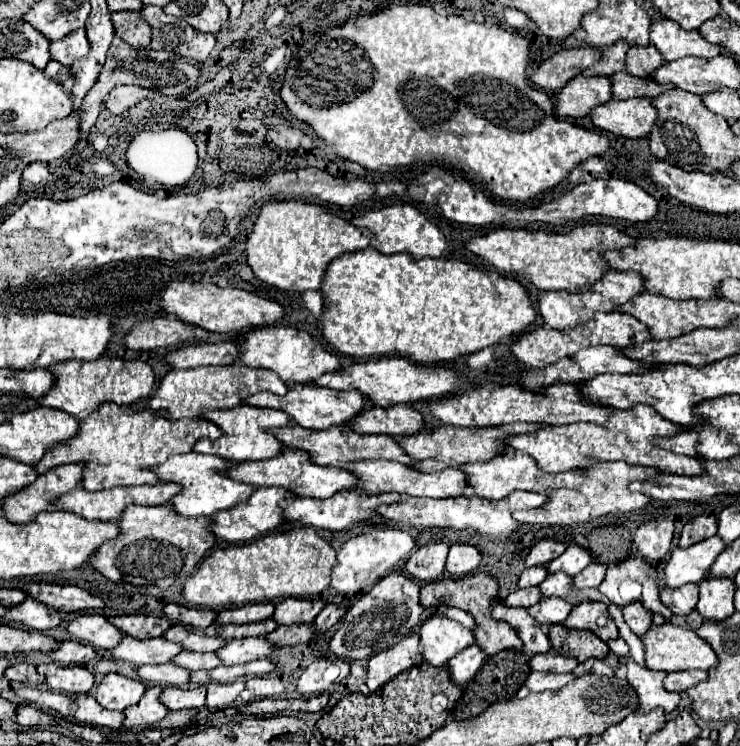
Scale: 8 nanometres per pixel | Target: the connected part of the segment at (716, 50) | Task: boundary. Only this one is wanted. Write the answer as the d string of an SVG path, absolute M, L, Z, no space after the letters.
M656 20L650 28L650 44L654 44L664 60L678 60L684 56L714 58L722 52L720 44L706 42L698 30L684 30L672 20Z

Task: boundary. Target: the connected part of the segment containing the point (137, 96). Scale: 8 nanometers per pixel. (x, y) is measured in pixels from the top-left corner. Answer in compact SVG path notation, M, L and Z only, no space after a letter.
M116 86L108 100L106 100L106 108L112 114L122 114L126 112L130 106L134 106L136 102L144 100L144 98L152 98L154 90L150 88L142 88L142 86Z

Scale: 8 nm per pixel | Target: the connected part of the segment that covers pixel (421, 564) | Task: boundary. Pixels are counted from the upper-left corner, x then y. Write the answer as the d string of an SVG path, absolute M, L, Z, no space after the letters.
M442 542L422 546L408 558L406 570L414 580L434 582L444 574L446 556L448 556L448 546Z

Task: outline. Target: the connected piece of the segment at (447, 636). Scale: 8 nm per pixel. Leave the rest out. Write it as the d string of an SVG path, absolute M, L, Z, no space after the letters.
M432 616L420 628L420 652L424 660L436 668L442 668L472 644L476 644L474 632L450 618Z

